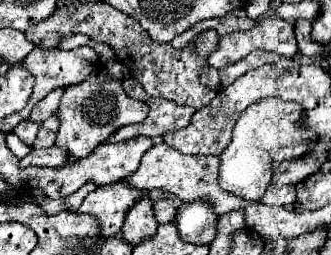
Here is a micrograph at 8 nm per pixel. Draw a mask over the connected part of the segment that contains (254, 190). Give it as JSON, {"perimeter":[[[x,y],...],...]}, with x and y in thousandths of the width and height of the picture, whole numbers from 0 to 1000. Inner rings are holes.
{"perimeter":[[[807,376],[746,416],[746,431],[734,431],[734,447],[722,447],[710,478],[698,565],[662,612],[662,729],[686,753],[704,753],[722,776],[782,792],[843,635],[915,620],[946,596],[952,573],[927,565],[940,502],[915,478],[915,455],[921,424],[909,408],[867,400],[843,376]],[[897,573],[921,573],[921,588],[909,596],[897,588]]]}

